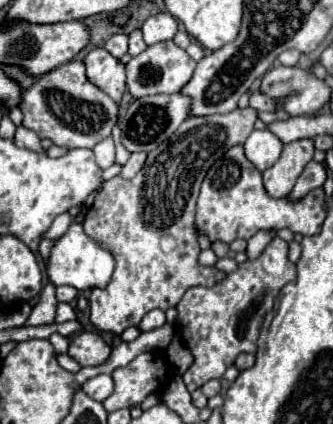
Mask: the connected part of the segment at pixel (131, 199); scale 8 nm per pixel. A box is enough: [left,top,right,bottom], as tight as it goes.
[84,107,256,335]

